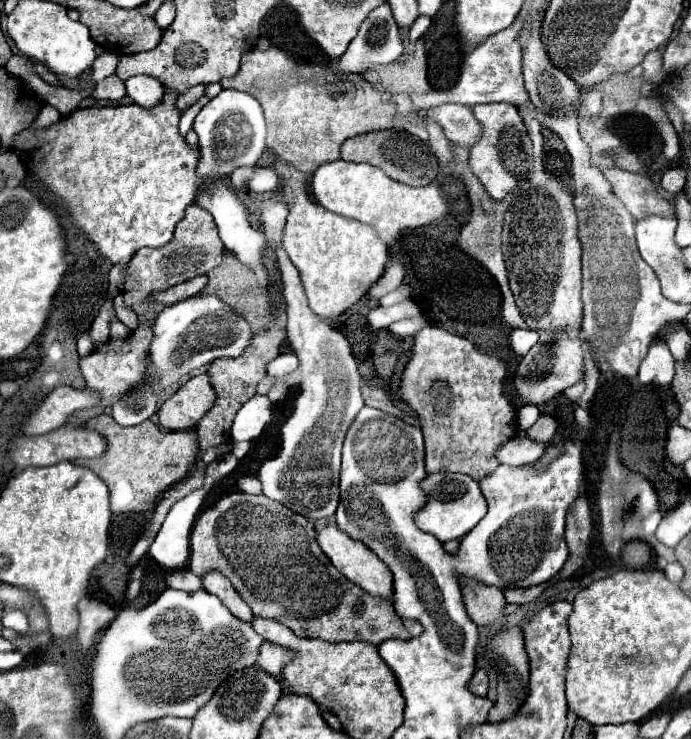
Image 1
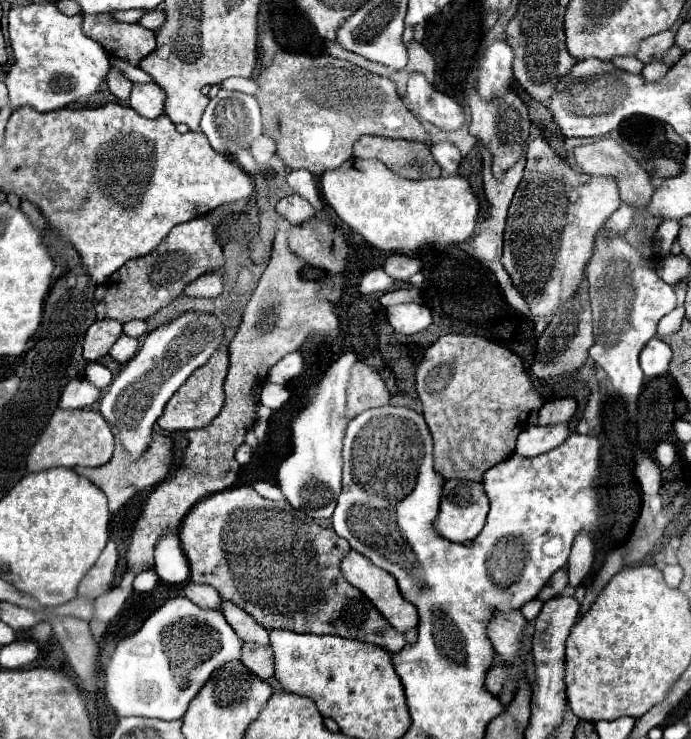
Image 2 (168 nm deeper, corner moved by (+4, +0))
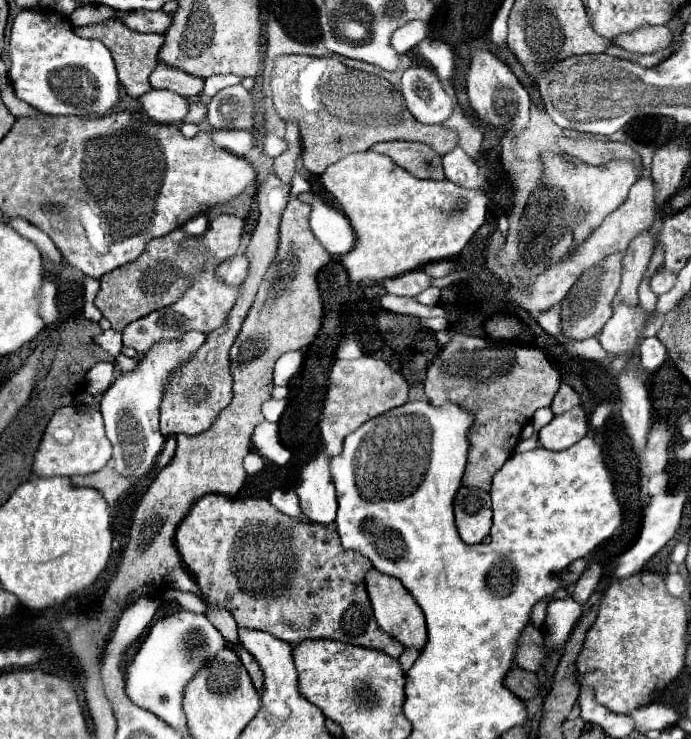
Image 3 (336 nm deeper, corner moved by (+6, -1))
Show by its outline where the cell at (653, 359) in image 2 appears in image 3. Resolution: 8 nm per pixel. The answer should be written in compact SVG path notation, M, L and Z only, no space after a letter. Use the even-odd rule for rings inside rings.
M644 338L638 346L640 364L646 370L658 370L666 362L666 346L658 338Z

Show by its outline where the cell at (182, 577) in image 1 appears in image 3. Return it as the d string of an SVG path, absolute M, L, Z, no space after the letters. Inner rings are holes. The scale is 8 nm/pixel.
M212 608L206 614L208 620L214 622L214 626L222 632L222 636L230 642L230 644L238 644L238 624L232 618L232 614L228 614L228 610L220 610L220 608Z

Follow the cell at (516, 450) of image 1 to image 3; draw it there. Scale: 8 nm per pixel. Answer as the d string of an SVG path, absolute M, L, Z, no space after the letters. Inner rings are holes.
M576 406L560 416L554 416L550 424L546 424L538 432L538 440L548 450L566 450L576 444L588 432L588 416L582 406Z

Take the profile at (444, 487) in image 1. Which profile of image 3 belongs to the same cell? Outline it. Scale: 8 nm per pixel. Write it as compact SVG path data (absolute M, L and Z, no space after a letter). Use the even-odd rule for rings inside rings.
M462 486L454 498L454 516L460 538L466 544L480 544L492 528L490 494Z

